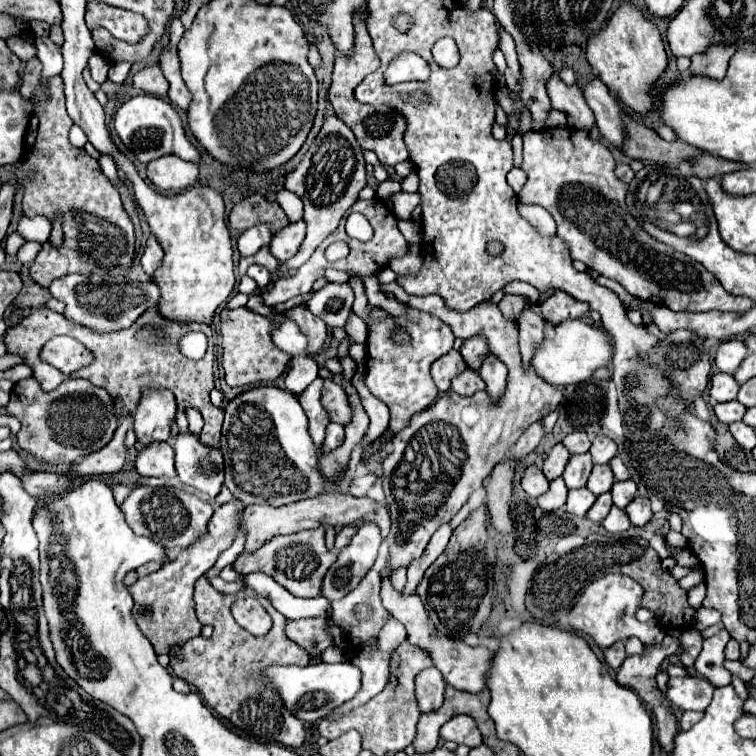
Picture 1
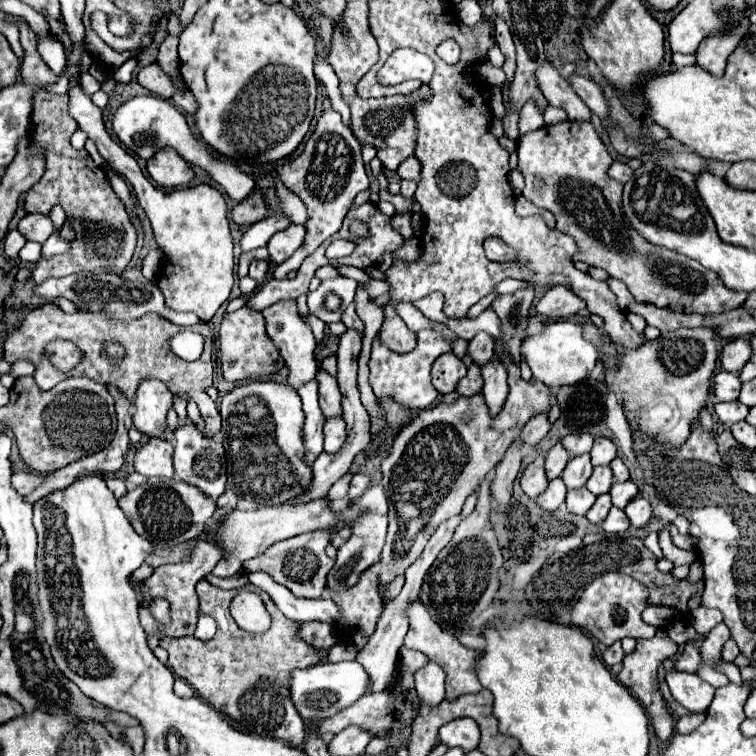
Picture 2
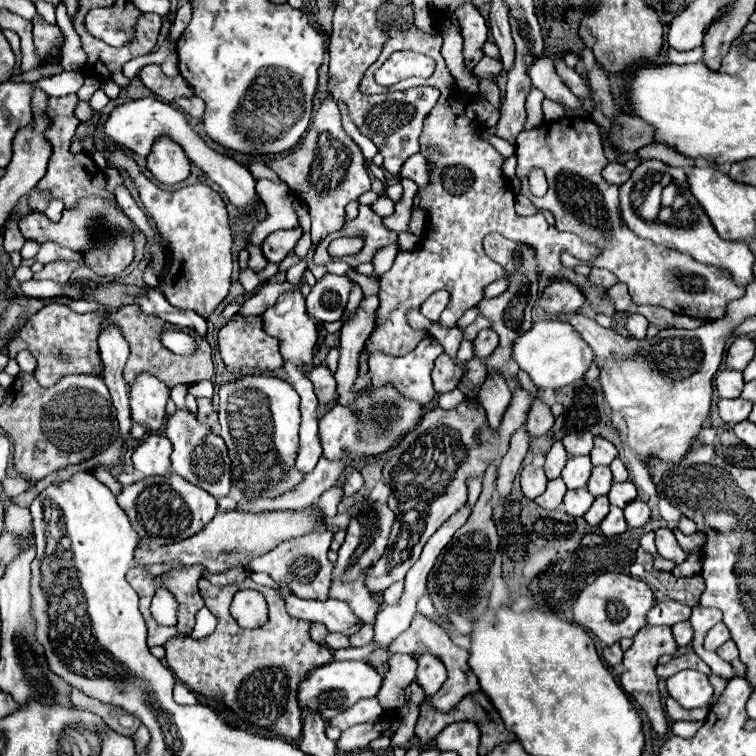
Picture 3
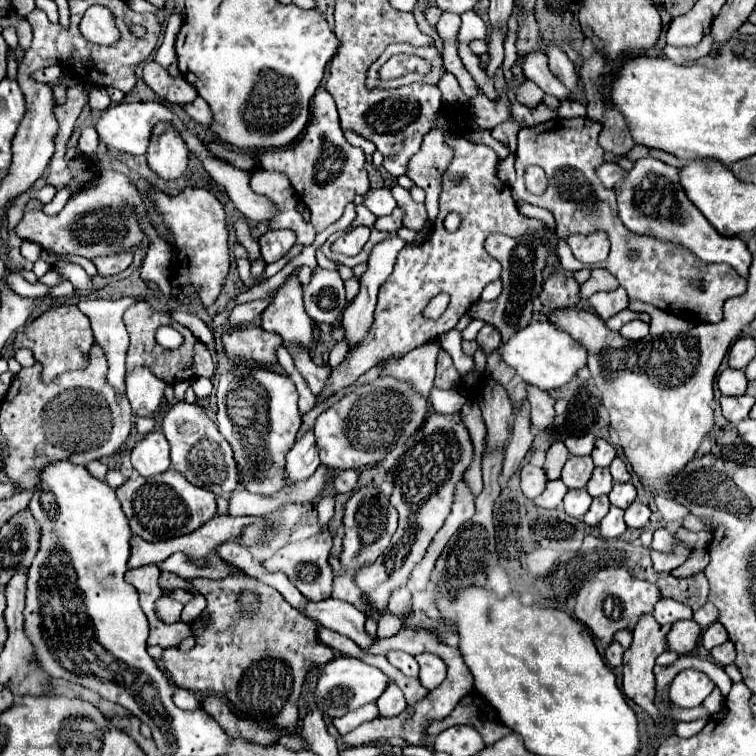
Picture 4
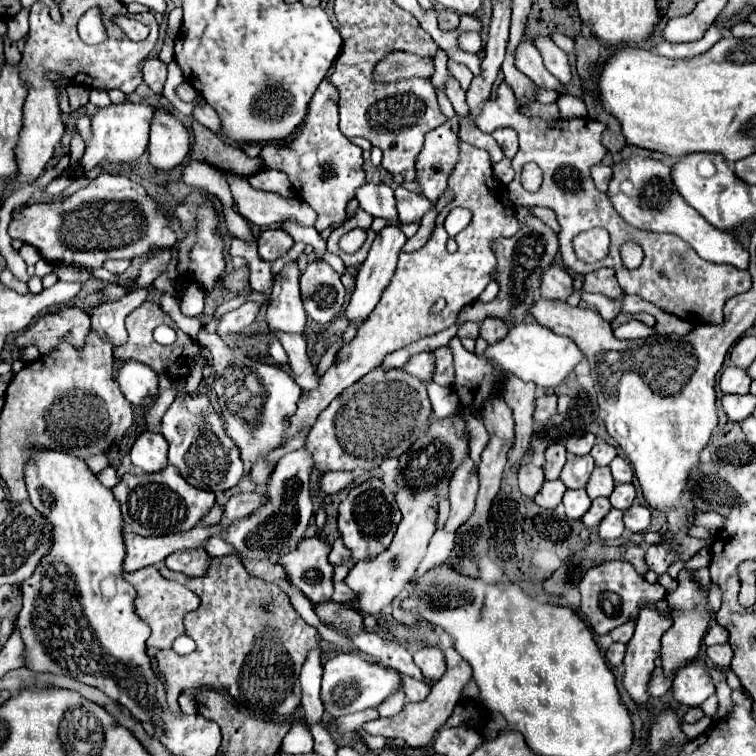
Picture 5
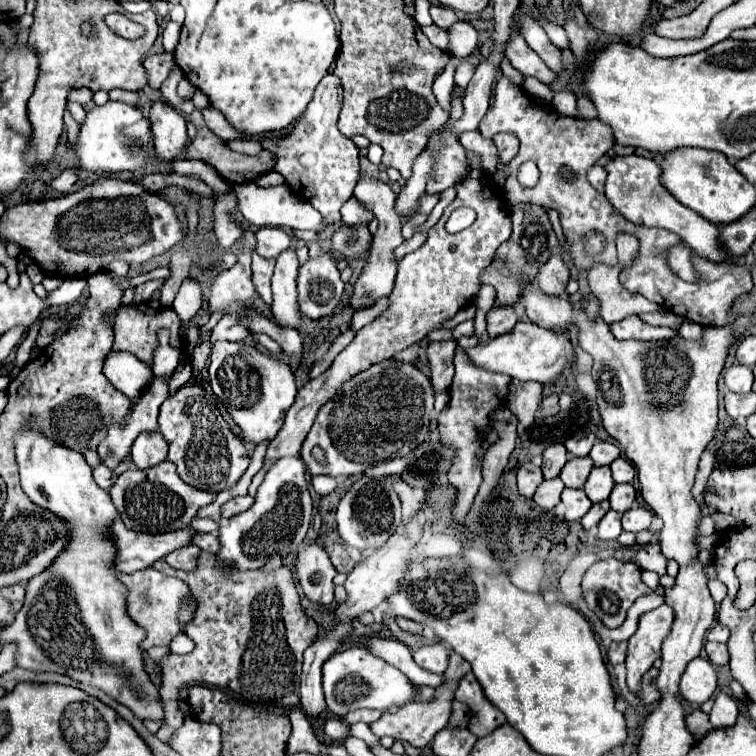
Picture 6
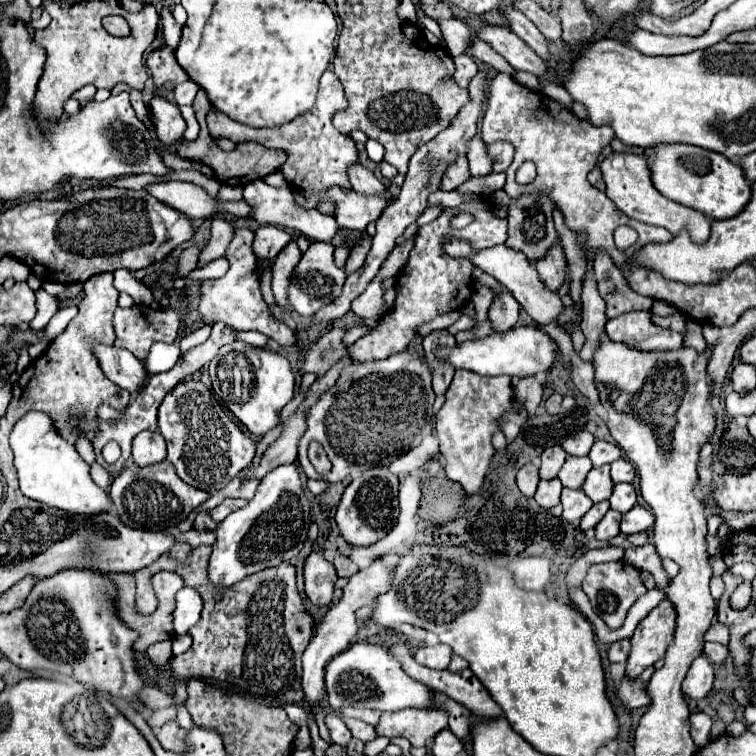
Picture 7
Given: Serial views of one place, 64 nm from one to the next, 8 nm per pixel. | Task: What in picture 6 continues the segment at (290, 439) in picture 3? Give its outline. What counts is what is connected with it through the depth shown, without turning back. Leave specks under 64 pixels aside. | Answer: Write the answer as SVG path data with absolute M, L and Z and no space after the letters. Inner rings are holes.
M214 342L208 372L210 386L220 402L226 406L228 414L240 426L242 440L252 448L256 448L260 442L274 440L284 424L288 408L294 404L294 398L298 394L290 366L282 360L264 356L248 344Z

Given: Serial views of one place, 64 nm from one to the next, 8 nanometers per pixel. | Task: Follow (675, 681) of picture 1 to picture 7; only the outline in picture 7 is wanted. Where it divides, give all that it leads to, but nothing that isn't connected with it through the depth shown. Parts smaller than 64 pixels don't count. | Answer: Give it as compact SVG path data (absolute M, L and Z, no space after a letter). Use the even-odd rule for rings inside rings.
M698 656L692 662L692 666L682 682L682 692L688 698L700 700L700 698L708 696L708 692L712 690L712 682L714 682L714 670L712 670L710 662L704 656Z

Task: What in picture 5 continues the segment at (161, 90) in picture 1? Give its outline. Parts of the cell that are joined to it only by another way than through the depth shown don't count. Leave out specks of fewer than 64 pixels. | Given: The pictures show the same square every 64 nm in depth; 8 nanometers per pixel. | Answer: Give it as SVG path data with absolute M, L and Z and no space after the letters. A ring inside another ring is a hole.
M148 58L142 66L142 72L144 72L144 82L156 94L162 94L162 88L166 82L166 64L162 64L158 58Z

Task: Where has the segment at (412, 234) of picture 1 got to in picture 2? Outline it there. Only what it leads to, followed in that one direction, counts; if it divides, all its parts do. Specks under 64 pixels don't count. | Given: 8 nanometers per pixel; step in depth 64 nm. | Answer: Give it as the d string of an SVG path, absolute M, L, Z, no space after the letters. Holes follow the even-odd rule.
M392 216L392 226L404 236L404 238L414 238L414 228L410 228L410 218L408 216Z

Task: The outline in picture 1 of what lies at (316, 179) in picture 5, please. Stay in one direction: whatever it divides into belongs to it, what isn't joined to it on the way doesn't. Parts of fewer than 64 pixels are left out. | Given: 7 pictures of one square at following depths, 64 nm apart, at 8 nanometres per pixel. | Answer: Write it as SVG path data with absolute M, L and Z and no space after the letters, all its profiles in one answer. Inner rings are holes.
M328 116L320 134L316 136L316 144L310 146L302 162L286 176L284 182L284 188L298 194L298 198L304 202L304 220L308 224L308 232L298 254L280 264L278 269L280 276L286 276L290 268L300 268L316 250L316 244L320 244L328 234L332 234L338 228L342 214L356 202L358 192L366 186L364 166L366 162L362 148L356 142L350 128L336 116Z

